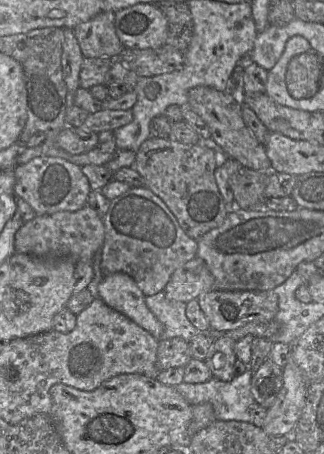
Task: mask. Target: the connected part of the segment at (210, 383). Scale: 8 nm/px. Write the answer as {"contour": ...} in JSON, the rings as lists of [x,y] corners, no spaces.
{"contour":[[[247,368],[230,382],[211,378],[204,383],[182,382],[175,389],[190,405],[210,403],[217,420],[252,423],[250,406],[255,402],[250,383],[253,373]]]}

